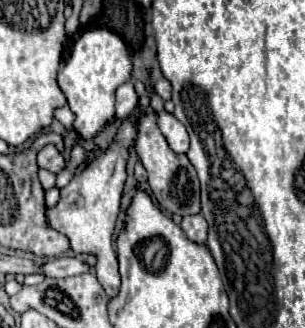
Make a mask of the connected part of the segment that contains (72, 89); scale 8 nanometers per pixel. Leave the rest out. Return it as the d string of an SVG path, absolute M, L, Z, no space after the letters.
M93 28L83 32L74 41L69 60L63 61L58 70L57 82L71 106L71 112L75 114L73 130L79 134L81 140L93 140L113 120L115 90L129 78L131 78L129 50L117 34L105 28Z

